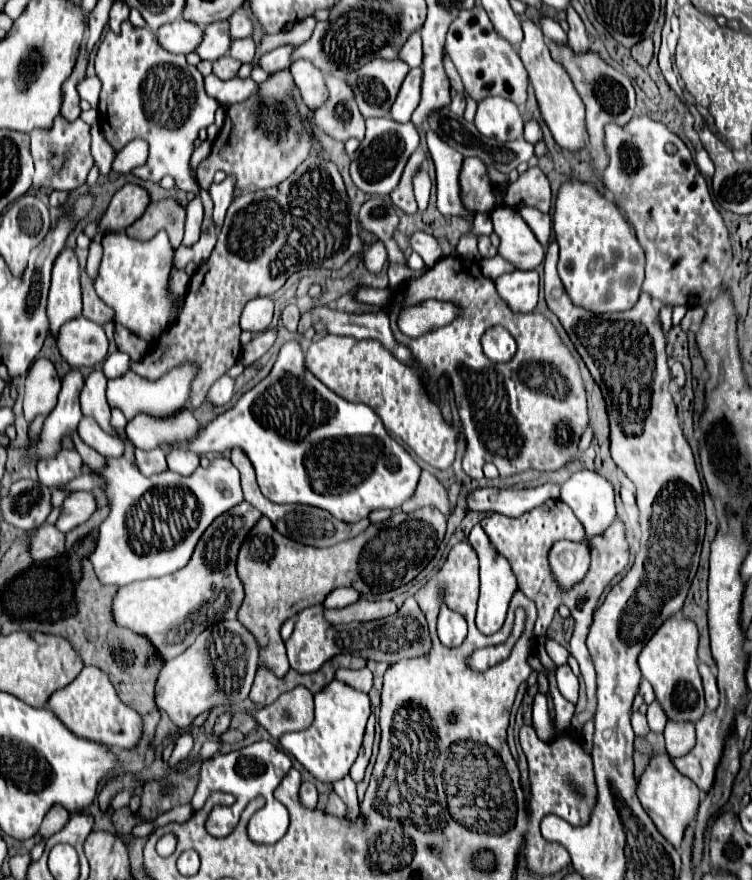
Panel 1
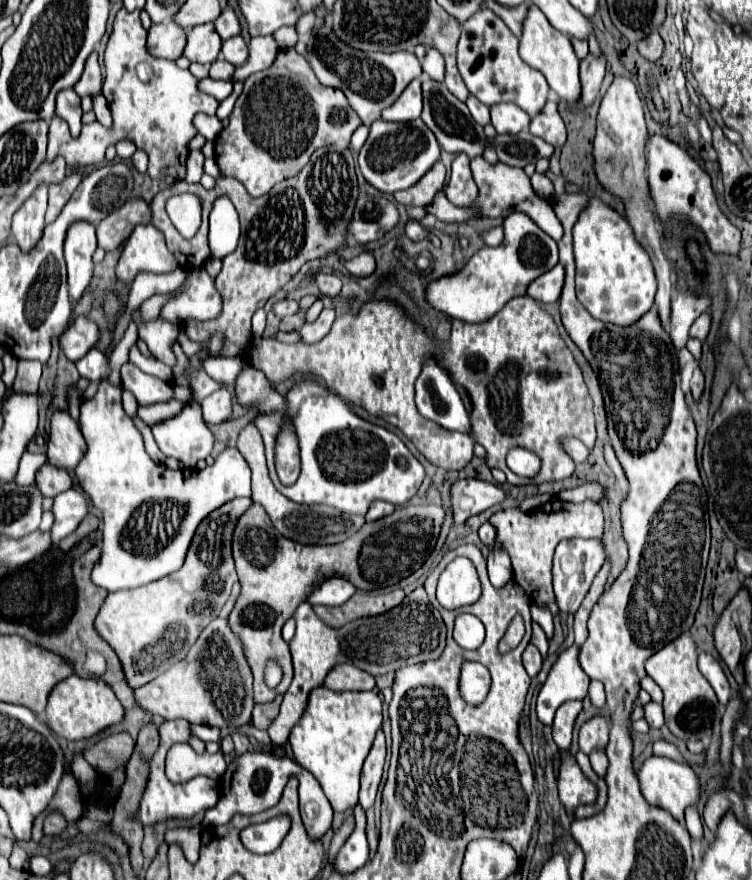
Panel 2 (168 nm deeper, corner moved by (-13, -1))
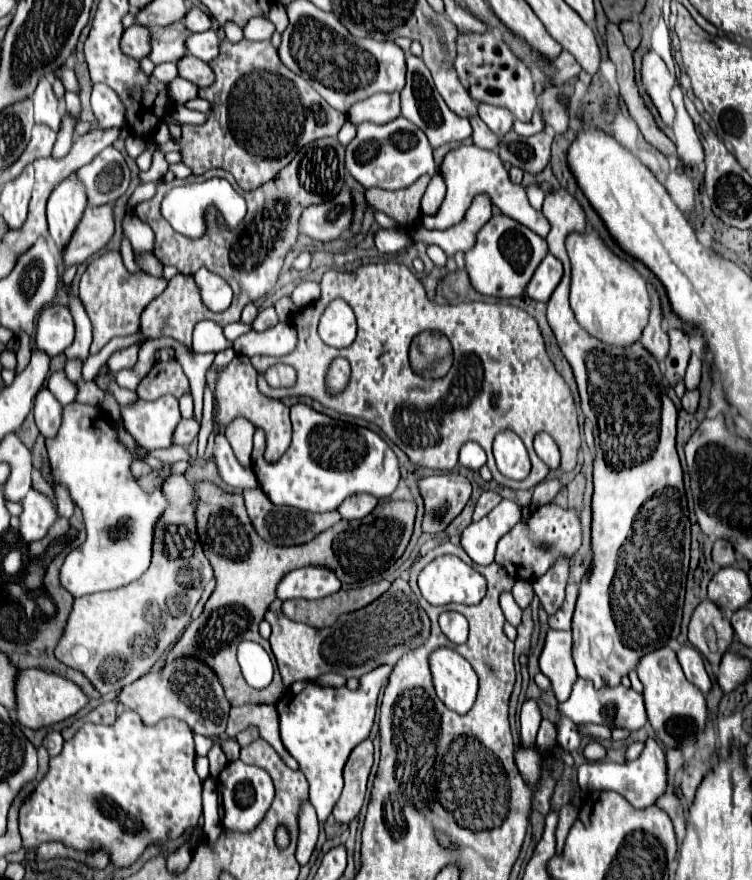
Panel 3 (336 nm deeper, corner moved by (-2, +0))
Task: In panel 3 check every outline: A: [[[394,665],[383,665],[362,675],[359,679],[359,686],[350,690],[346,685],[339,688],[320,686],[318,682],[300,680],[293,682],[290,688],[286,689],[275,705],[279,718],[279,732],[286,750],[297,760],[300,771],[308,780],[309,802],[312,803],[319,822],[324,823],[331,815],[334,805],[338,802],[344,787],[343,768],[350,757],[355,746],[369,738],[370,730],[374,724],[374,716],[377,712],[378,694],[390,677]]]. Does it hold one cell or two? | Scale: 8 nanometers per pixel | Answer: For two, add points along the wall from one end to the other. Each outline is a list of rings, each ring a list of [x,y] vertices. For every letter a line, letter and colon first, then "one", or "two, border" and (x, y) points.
A: one

